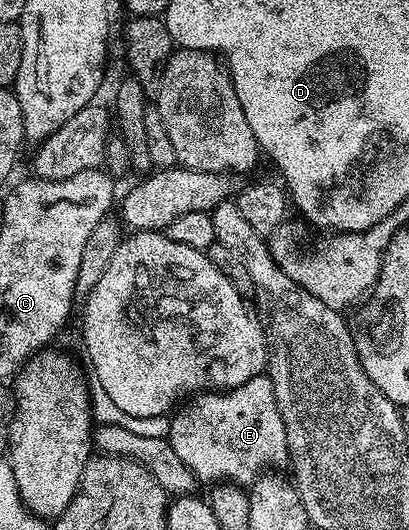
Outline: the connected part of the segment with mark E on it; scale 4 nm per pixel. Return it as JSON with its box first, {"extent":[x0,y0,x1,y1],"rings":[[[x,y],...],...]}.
{"extent":[167,374,289,485],"rings":[[[268,374],[251,377],[230,391],[198,393],[182,402],[171,418],[167,432],[171,449],[202,484],[252,485],[266,469],[281,469],[277,467],[289,463],[287,429]]]}

